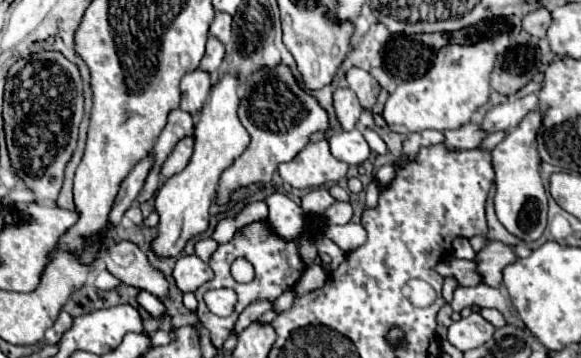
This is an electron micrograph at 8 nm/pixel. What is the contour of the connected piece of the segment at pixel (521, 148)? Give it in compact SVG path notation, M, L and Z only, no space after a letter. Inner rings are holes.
M530 111L518 127L514 127L502 143L492 149L492 165L496 171L494 207L498 221L518 239L532 243L546 229L548 197L540 179L540 155L536 151L536 131L542 125L540 111Z

